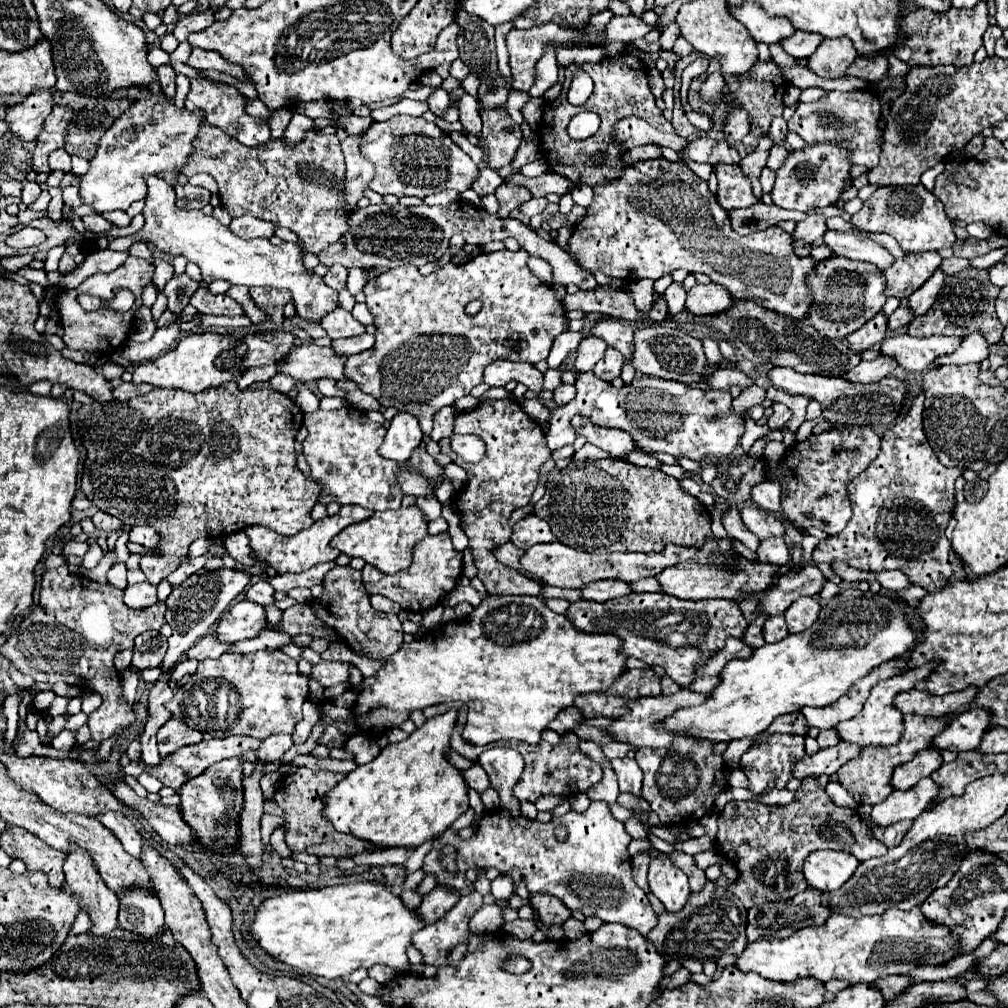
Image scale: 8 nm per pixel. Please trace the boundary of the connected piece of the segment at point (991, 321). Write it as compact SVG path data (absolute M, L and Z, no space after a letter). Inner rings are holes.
M968 268L958 272L956 276L950 276L946 280L946 286L938 294L938 300L934 306L924 314L914 318L914 322L908 326L908 334L926 338L932 334L944 334L944 336L964 336L974 330L980 330L988 344L996 344L1002 340L1004 326L1000 324L996 310L994 310L994 300L998 296L1000 288L994 286L988 278L988 270L978 270L978 268Z

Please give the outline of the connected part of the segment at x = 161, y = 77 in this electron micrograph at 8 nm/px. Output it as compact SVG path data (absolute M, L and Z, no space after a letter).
M170 64L158 66L156 68L156 74L158 74L158 82L160 82L162 94L174 96L174 92L176 92L176 72L172 70L172 66Z

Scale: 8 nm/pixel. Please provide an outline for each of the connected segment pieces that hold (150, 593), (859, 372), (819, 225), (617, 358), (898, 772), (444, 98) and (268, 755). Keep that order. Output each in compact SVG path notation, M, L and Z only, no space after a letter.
M148 580L140 584L132 584L124 590L124 600L126 600L126 606L130 608L146 608L150 604L156 604L158 602L156 586L150 584Z
M882 354L876 360L860 362L850 372L846 372L842 378L844 380L850 380L854 384L872 384L872 382L878 382L878 380L886 378L896 366L898 366L896 360L890 360L890 356L884 356Z
M810 214L806 220L796 224L792 240L804 240L806 244L812 244L814 240L822 238L824 232L826 232L826 218Z
M608 346L606 352L604 352L604 356L602 356L602 360L596 362L596 366L594 366L592 372L594 372L598 378L610 382L612 378L620 376L622 364L624 364L624 356L622 356L622 352L618 352L616 348Z
M936 748L920 750L910 762L904 762L894 768L892 786L896 790L908 790L908 788L916 786L922 778L930 776L940 766L942 766L942 756Z
M442 86L434 88L434 90L432 90L432 94L430 94L430 98L428 98L430 112L434 112L436 116L442 116L448 104L450 104L450 102L448 102L448 90L444 90Z
M276 734L276 736L268 736L264 742L262 742L262 748L258 750L258 758L262 760L278 760L282 758L282 754L286 750L290 750L294 746L294 740L290 734Z

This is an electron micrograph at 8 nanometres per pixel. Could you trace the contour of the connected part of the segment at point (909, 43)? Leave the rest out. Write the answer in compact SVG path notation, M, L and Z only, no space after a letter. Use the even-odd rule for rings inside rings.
M978 2L970 10L950 8L946 14L936 14L924 8L912 10L908 16L902 18L900 30L904 32L904 40L892 50L894 56L908 62L910 66L924 64L954 64L954 66L968 66L972 62L974 52L982 46L982 36L986 32L986 2Z

